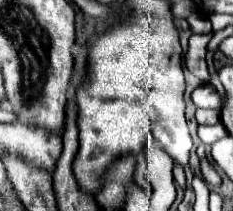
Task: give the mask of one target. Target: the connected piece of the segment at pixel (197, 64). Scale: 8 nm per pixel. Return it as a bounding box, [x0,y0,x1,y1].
[184,35,212,81]

